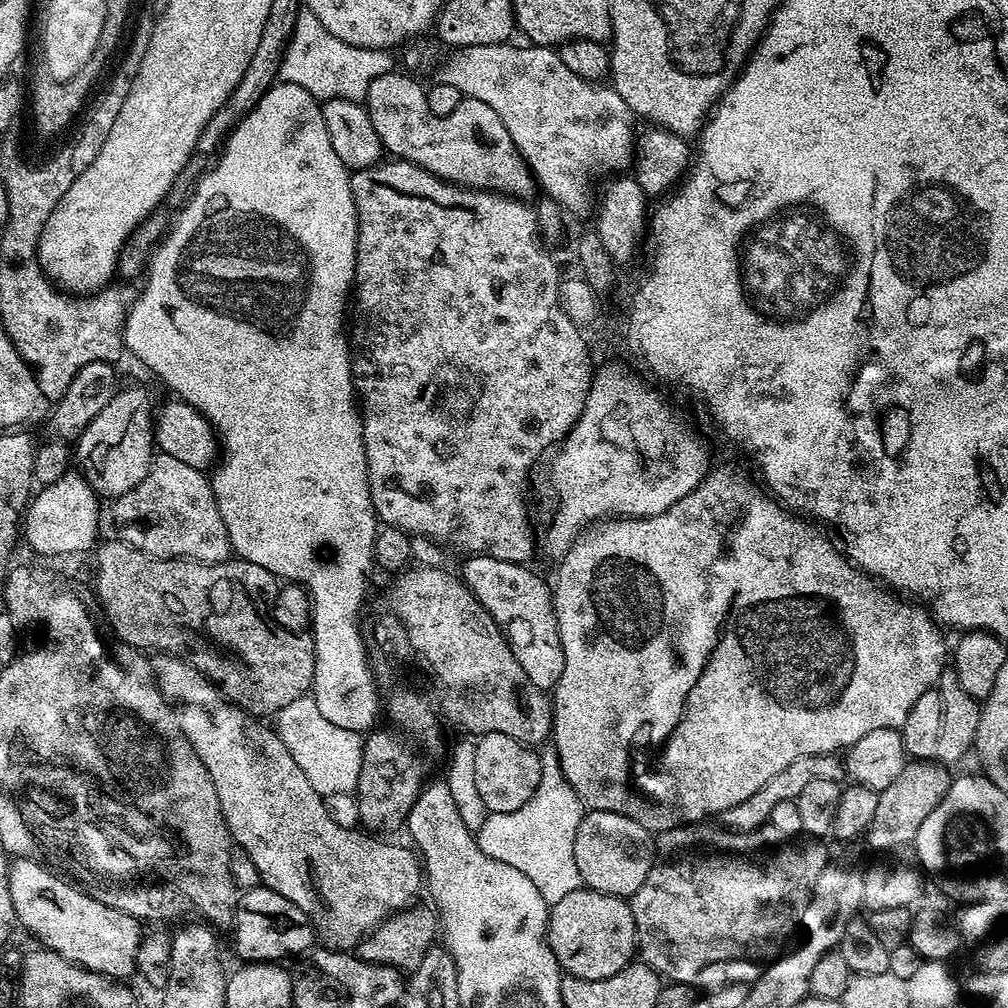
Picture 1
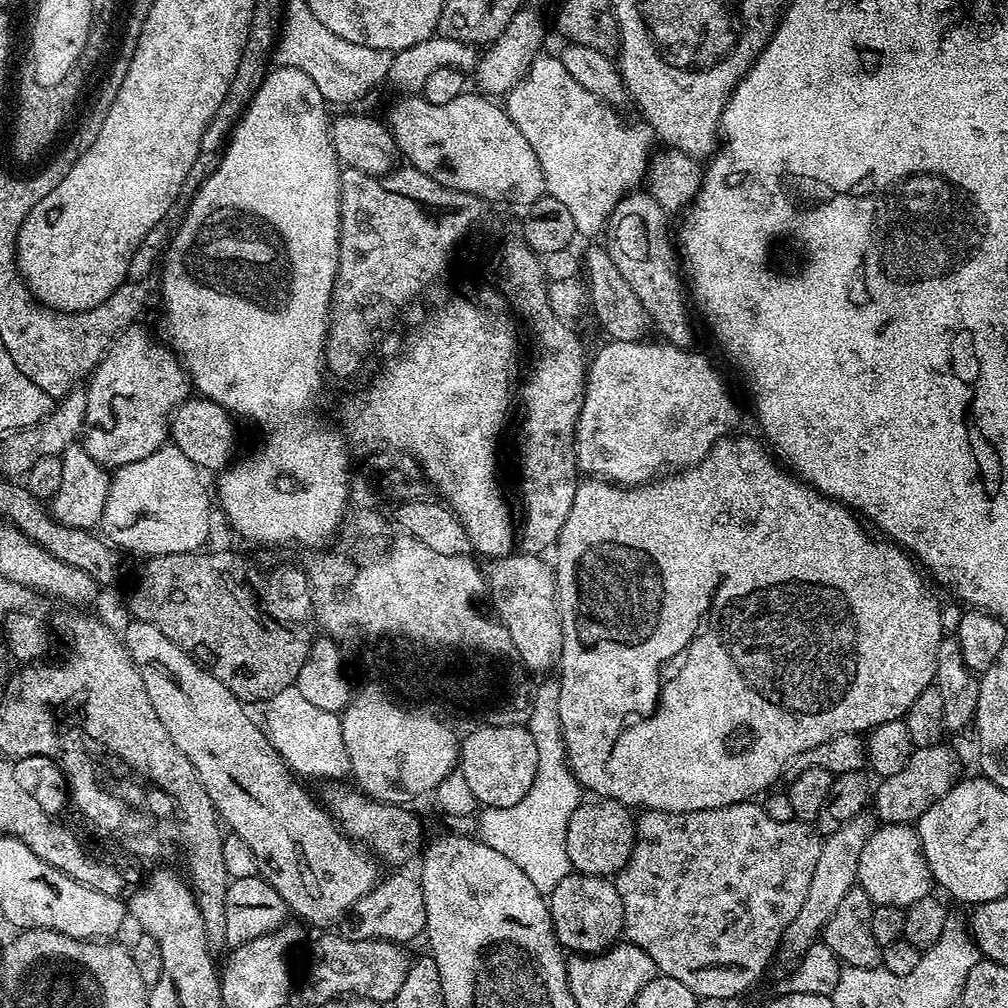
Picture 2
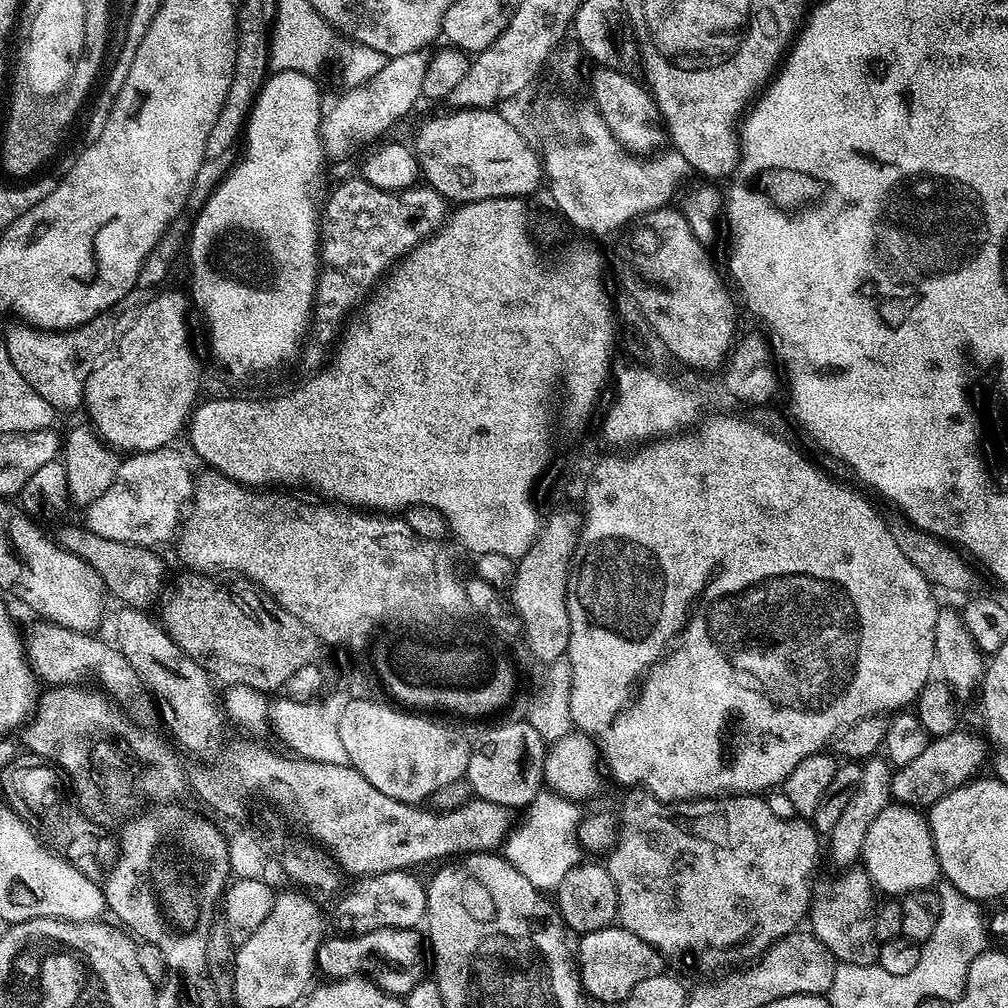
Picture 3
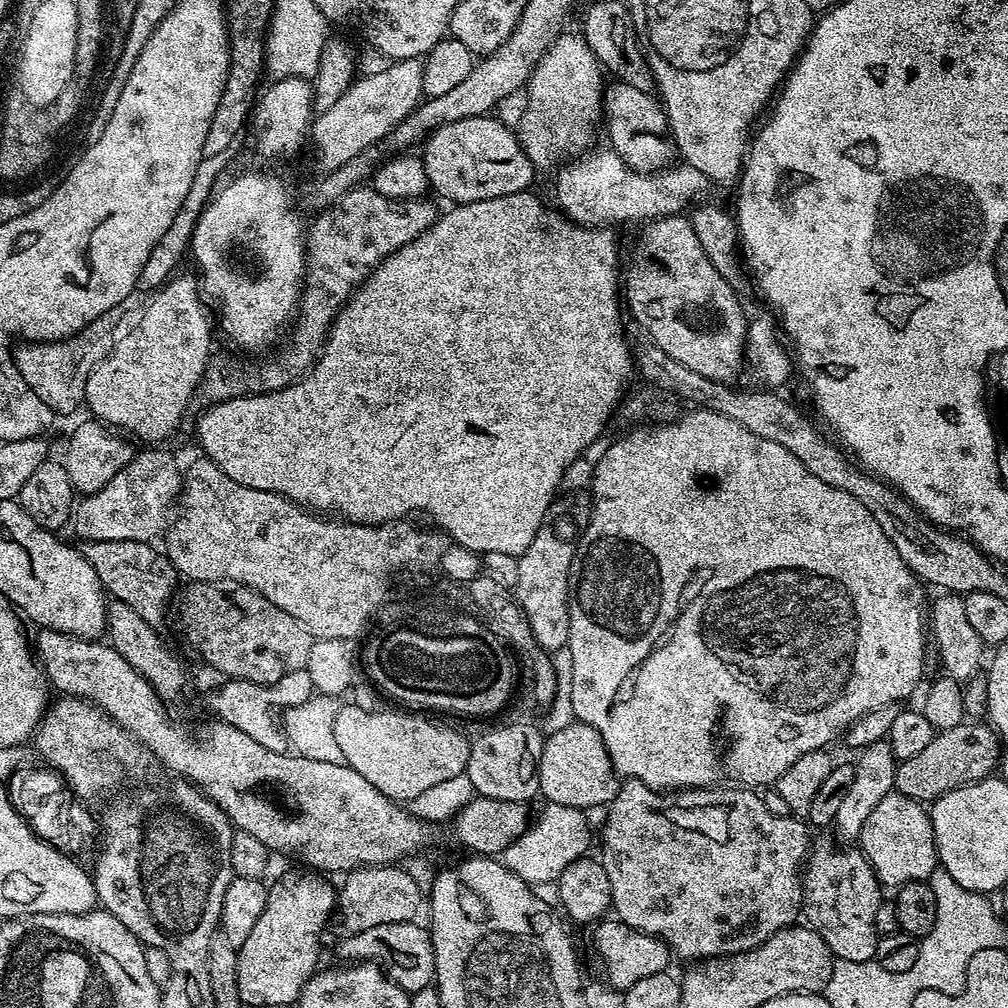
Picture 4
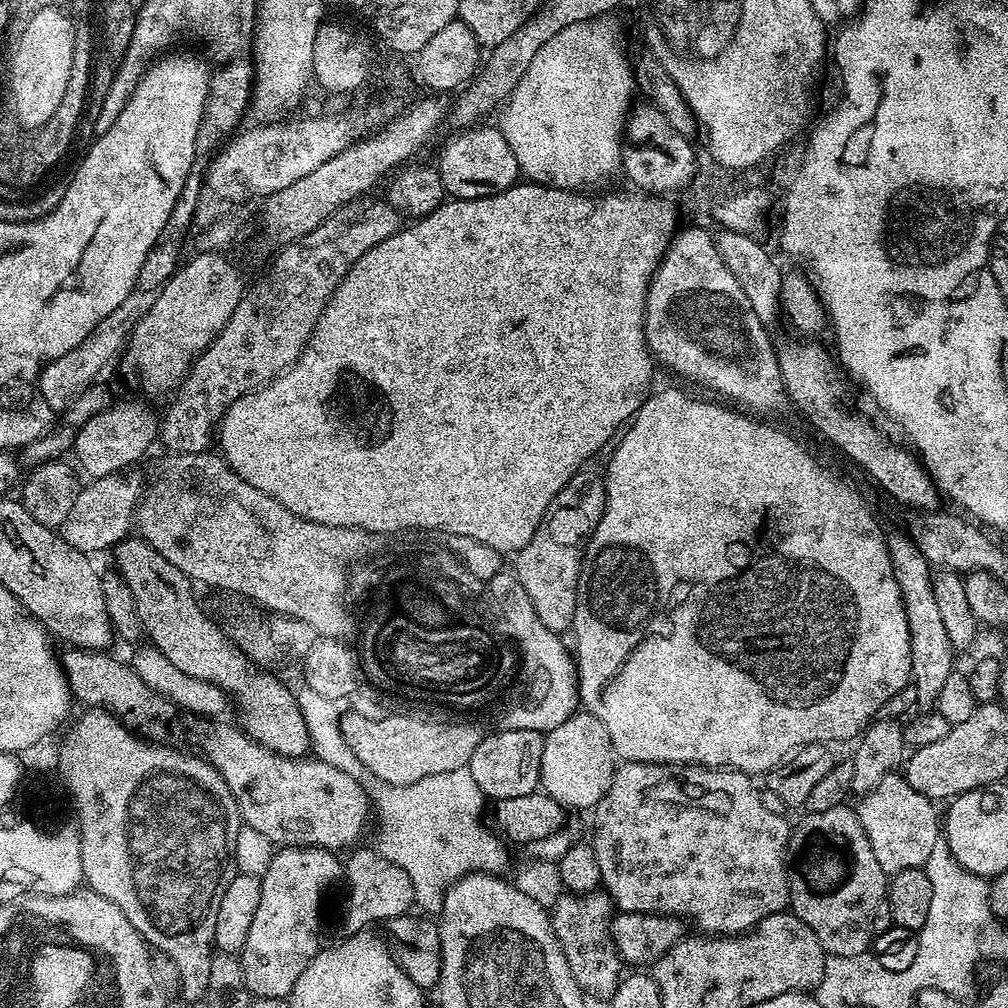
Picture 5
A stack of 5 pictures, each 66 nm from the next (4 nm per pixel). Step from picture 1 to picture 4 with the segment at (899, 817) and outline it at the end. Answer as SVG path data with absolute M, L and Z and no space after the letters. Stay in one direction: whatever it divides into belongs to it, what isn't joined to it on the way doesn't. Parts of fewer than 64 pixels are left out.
M965 722L945 732L937 732L930 746L914 754L914 758L897 763L895 791L921 802L931 802L962 784L989 779L1000 762L1000 738L995 728L984 724Z

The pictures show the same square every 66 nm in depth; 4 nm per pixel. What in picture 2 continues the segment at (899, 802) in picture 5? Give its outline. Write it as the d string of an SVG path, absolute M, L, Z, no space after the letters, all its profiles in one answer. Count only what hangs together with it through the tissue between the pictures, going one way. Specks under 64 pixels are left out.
M881 823L866 842L866 846L862 846L856 879L860 889L876 906L885 904L906 909L934 892L932 871L924 857L920 835L912 824Z

